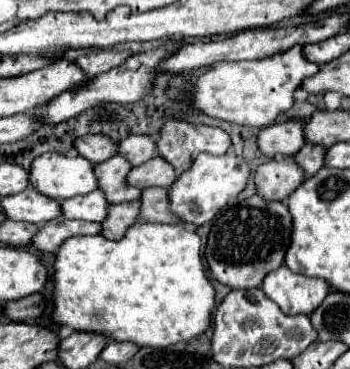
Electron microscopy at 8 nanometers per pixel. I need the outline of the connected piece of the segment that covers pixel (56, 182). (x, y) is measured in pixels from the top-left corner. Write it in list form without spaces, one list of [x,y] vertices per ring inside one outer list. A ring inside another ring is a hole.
[[[44,153],[34,159],[30,167],[30,185],[56,201],[98,189],[90,161],[80,155],[70,157],[60,153]]]

